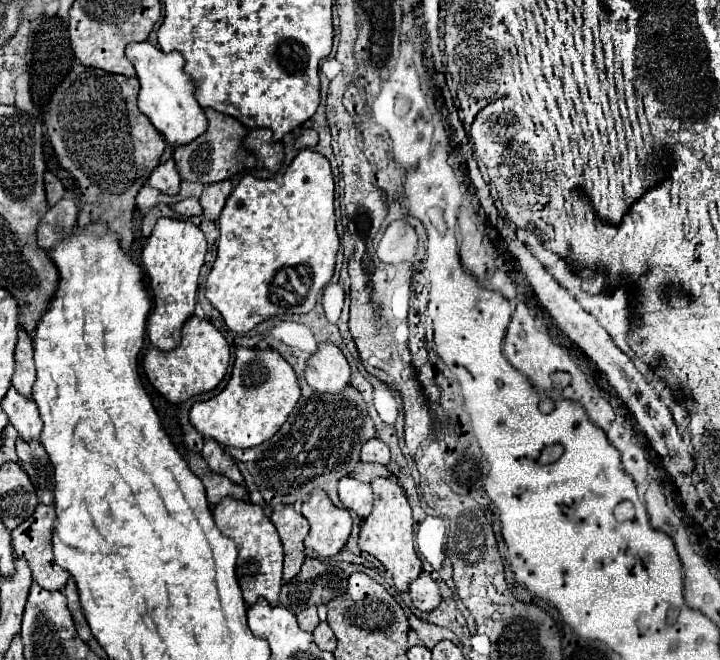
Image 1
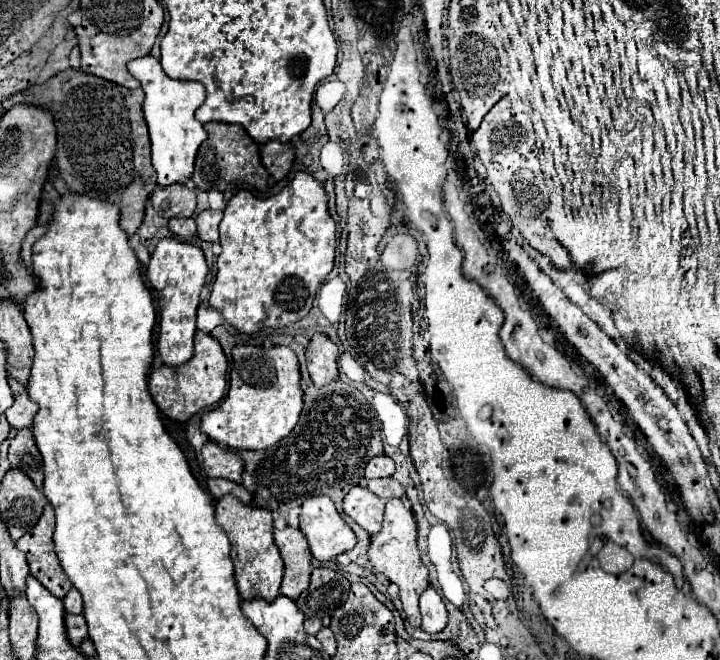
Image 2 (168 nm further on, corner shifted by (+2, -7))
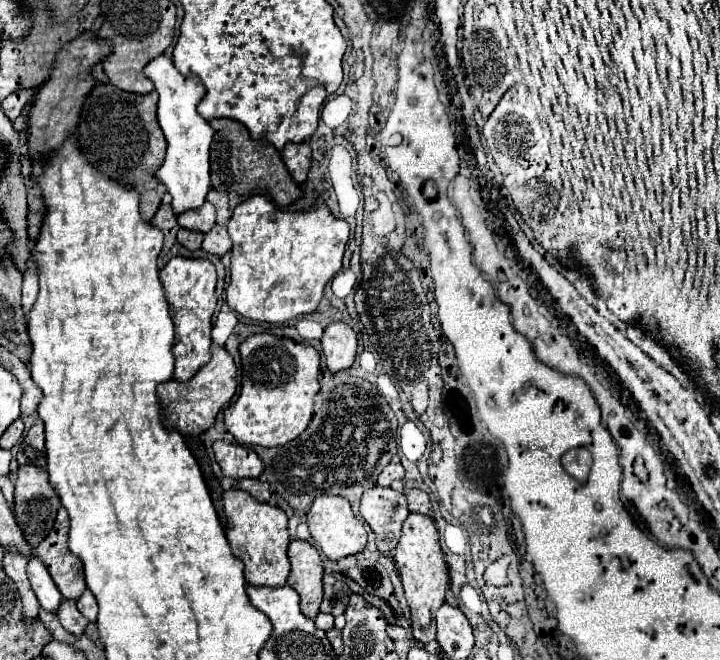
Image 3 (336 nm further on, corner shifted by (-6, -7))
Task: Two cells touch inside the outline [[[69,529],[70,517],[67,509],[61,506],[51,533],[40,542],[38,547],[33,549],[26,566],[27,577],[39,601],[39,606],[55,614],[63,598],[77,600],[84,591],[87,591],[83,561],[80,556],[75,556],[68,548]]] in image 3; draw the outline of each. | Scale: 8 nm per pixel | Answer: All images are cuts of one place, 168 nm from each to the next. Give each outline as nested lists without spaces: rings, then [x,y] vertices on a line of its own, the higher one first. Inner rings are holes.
[[[61,506],[51,533],[33,549],[50,572],[58,591],[65,599],[79,599],[87,591],[83,561],[68,548],[70,517]]]
[[[34,552],[27,563],[26,573],[31,583],[31,589],[39,601],[39,606],[56,614],[63,599],[62,594],[58,591],[46,565],[43,565],[43,561],[36,557]]]

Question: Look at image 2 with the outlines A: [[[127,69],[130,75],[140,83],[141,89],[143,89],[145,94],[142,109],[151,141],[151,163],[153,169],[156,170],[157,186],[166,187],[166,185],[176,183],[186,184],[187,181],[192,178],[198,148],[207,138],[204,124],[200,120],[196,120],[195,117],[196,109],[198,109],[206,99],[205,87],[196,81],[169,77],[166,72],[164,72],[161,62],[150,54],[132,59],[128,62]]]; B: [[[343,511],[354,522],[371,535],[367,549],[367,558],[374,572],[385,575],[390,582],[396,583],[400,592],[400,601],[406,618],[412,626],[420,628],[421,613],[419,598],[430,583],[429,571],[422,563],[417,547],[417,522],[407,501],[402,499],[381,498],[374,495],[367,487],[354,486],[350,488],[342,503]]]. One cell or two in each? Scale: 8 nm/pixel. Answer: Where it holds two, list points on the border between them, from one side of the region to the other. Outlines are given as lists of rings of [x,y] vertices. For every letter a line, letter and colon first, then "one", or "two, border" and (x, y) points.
A: one
B: two, border (386, 499), (384, 501), (380, 528), (371, 536)

